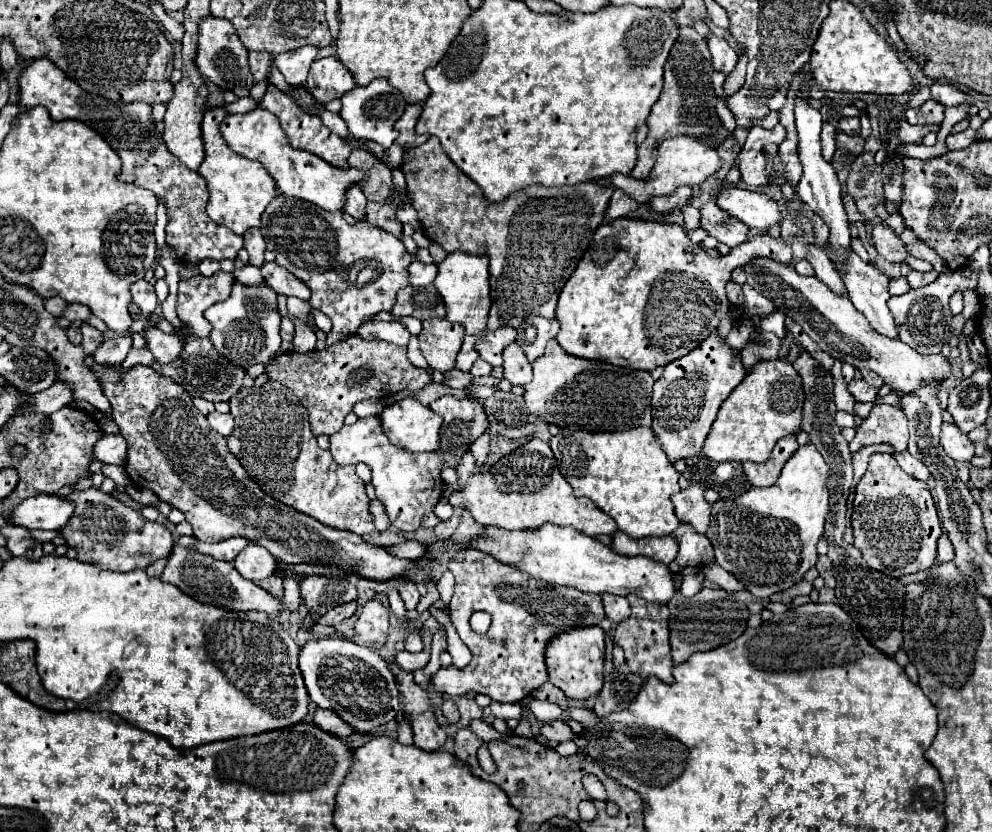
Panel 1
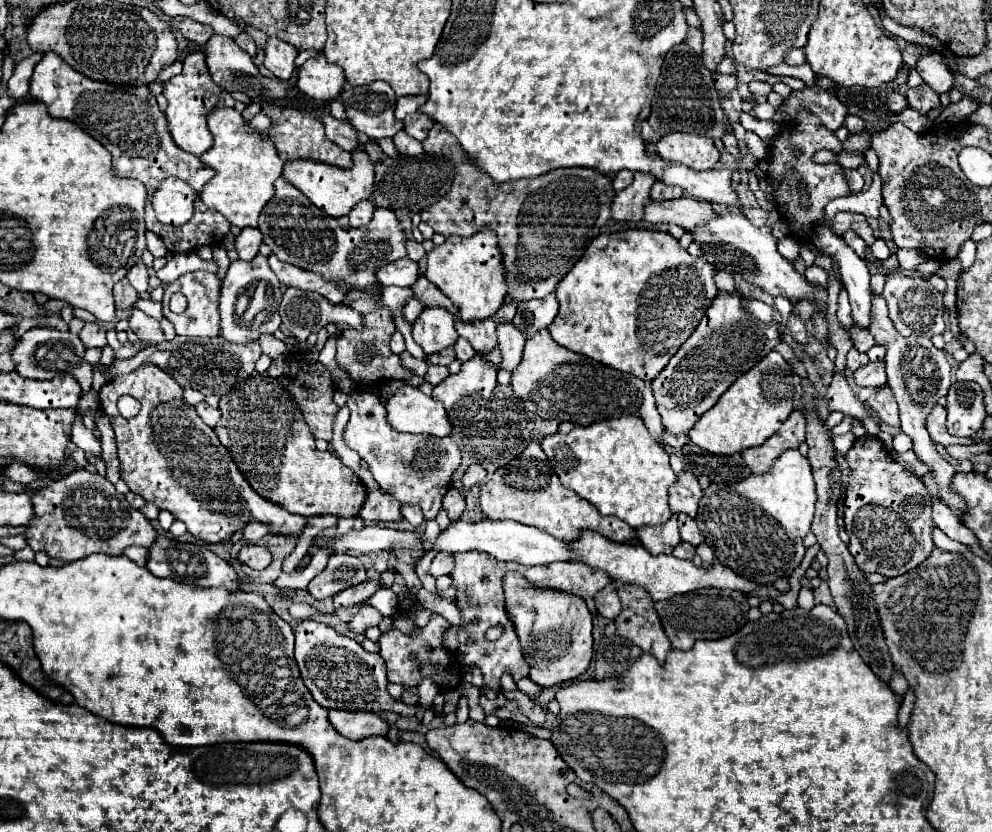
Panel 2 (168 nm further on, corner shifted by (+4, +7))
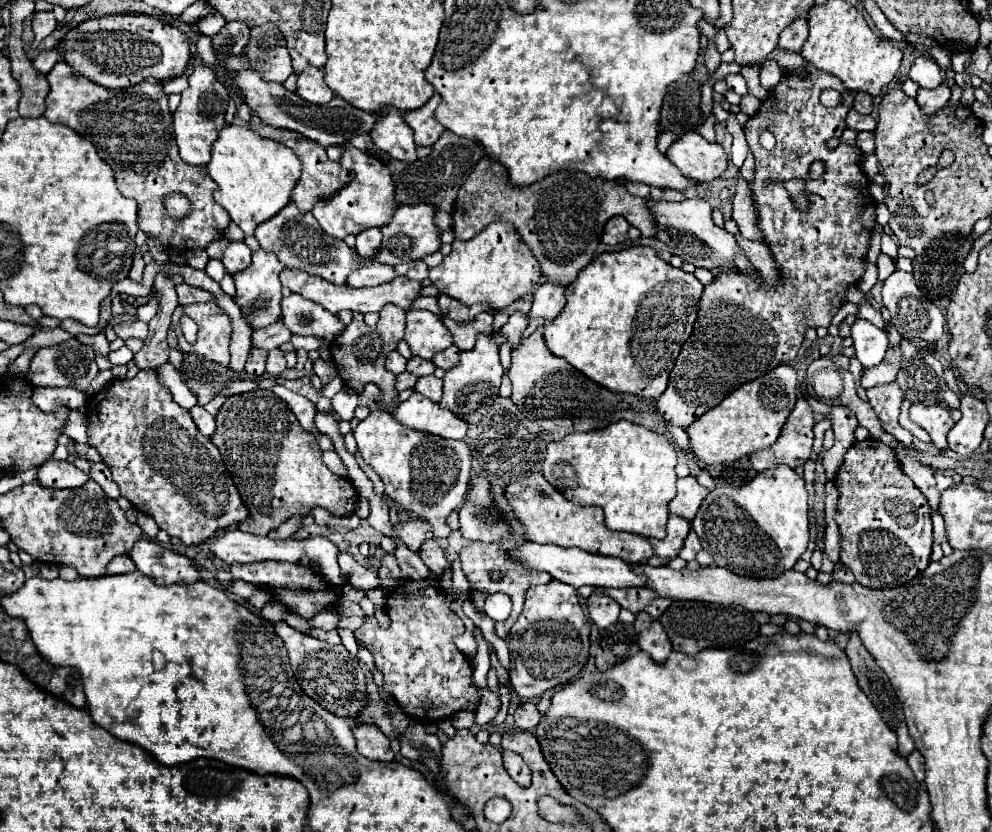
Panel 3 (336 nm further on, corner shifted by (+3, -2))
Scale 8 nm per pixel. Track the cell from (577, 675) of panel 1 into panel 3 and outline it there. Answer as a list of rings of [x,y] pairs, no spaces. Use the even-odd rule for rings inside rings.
[[[561,581],[531,587],[525,607],[513,629],[505,637],[511,655],[509,683],[523,699],[535,699],[543,691],[565,685],[587,663],[589,657],[589,623],[579,605],[577,591]]]

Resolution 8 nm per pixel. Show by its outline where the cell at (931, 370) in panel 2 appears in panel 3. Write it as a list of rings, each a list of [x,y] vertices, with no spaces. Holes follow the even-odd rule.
[[[902,339],[903,367],[897,375],[897,383],[911,403],[941,403],[943,393],[951,393],[943,379],[941,361],[927,349],[915,347]]]

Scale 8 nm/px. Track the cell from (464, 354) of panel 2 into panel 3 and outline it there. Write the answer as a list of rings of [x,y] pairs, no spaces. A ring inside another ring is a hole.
[[[451,345],[449,349],[445,349],[445,351],[441,351],[439,355],[435,355],[431,361],[433,361],[439,369],[447,371],[451,365],[457,363],[457,353],[459,353],[459,349],[457,349],[455,345]]]

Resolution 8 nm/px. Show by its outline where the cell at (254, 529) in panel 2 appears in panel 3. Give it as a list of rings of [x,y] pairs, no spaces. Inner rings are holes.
[[[299,515],[299,517],[291,517],[291,519],[287,519],[287,521],[281,523],[275,531],[271,531],[269,537],[271,537],[271,539],[291,539],[291,537],[295,535],[295,531],[303,525],[303,519],[305,519],[305,515]]]

